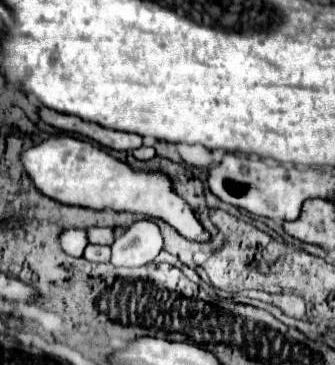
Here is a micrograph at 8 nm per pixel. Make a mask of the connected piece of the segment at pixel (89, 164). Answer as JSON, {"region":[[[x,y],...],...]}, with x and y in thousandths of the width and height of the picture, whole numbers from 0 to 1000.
{"region":[[[149,375],[119,397],[96,397],[60,419],[60,441],[107,518],[137,540],[167,545],[191,562],[239,562],[275,573],[340,573],[394,578],[448,595],[478,595],[513,616],[537,644],[573,660],[615,660],[621,638],[603,627],[573,573],[537,545],[501,490],[484,474],[400,468],[376,447],[328,430],[287,397],[239,386],[227,375]]]}

